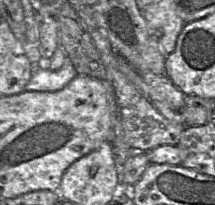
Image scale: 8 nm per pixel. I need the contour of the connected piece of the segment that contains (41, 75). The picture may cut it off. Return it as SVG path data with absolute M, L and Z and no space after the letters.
M68 57L57 71L51 71L44 65L45 62L42 66L35 66L24 91L58 91L63 89L77 75Z

